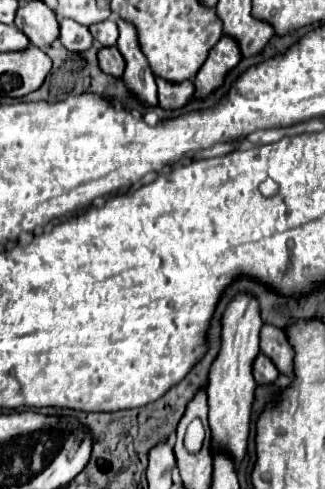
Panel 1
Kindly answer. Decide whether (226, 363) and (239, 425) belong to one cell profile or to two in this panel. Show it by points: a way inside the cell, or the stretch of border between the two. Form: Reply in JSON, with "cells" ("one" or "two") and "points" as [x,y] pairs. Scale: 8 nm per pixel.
{"cells":"one","points":[[233,363],[232,420]]}

